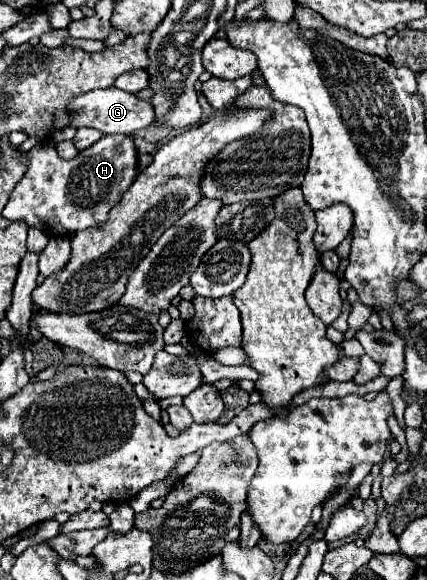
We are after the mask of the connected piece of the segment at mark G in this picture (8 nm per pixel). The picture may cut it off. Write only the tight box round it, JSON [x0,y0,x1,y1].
[69,86,155,136]

